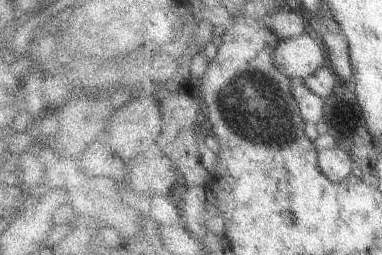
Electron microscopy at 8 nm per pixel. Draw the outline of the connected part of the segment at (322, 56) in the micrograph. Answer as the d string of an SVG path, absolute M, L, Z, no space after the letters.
M313 31L280 42L275 64L291 78L306 79L323 65L329 64L329 52Z

